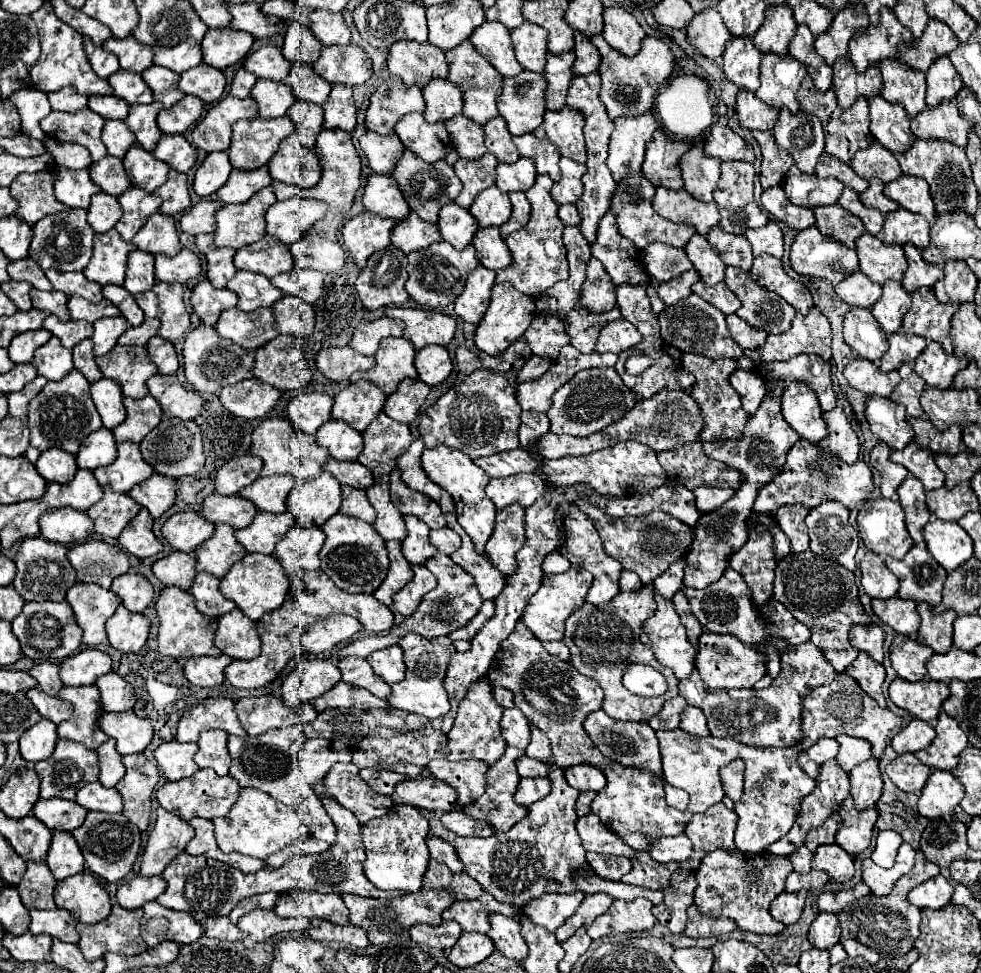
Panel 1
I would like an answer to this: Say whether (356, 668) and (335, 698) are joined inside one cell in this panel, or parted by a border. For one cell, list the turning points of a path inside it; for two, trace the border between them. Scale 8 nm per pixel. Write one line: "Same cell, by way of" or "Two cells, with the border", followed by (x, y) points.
Two cells, with the border (341, 679), (344, 682), (349, 682), (350, 684), (353, 684), (354, 686), (365, 688), (374, 696), (377, 696), (382, 700), (388, 701)

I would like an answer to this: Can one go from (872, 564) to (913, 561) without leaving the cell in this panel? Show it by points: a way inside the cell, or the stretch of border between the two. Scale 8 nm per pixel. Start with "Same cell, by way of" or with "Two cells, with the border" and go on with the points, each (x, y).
Two cells, with the border (885, 559), (886, 566), (888, 566), (888, 568), (898, 577), (899, 590), (897, 595)

